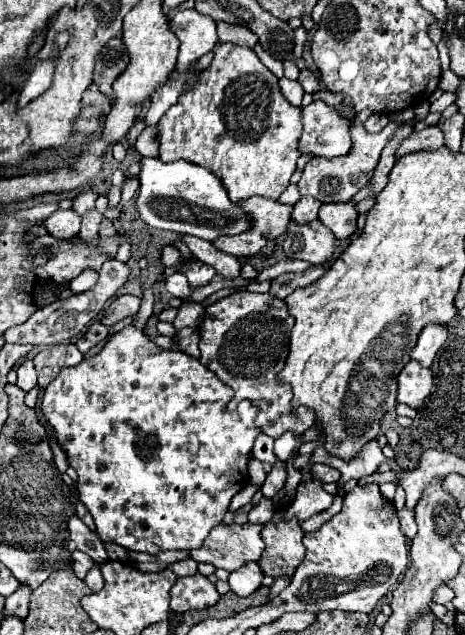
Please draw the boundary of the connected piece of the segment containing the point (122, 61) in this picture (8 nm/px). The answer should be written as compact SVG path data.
M112 38L102 48L102 52L98 54L98 60L96 60L94 84L98 86L98 90L102 94L106 94L108 98L114 98L112 82L122 74L122 70L126 70L126 66L128 66L128 50L126 50L122 38Z

